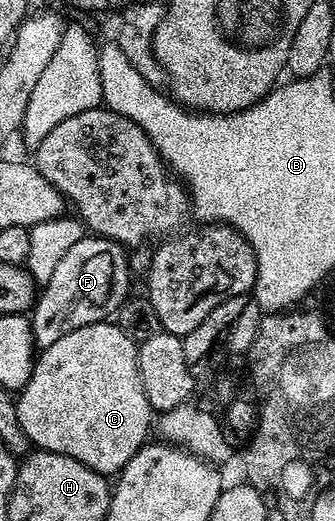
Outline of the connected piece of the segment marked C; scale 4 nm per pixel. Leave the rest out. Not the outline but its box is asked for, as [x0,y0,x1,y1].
[16,320,152,475]

